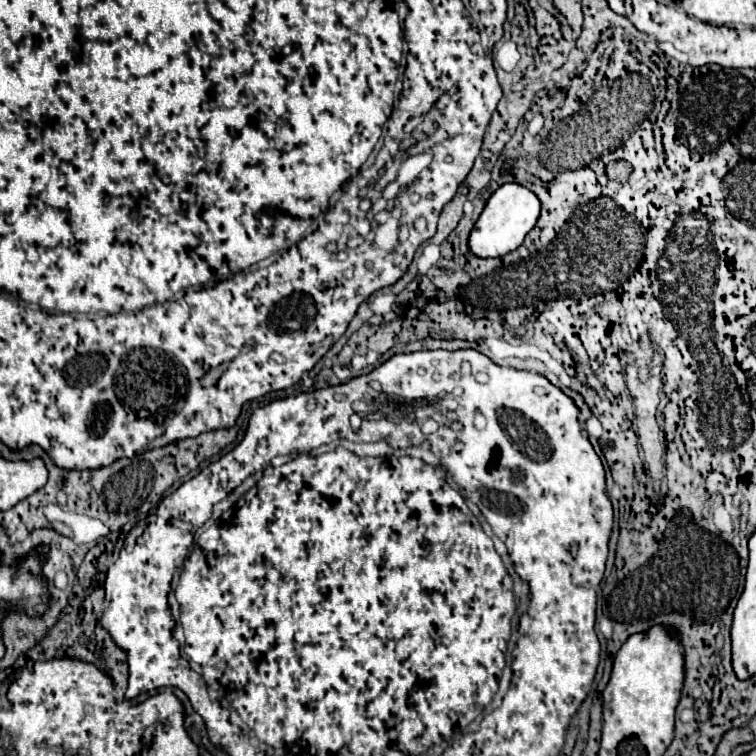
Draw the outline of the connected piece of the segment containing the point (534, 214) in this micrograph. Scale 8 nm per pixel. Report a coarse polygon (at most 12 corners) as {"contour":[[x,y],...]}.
{"contour":[[518,183],[492,193],[468,239],[482,259],[522,245],[540,217]]}

